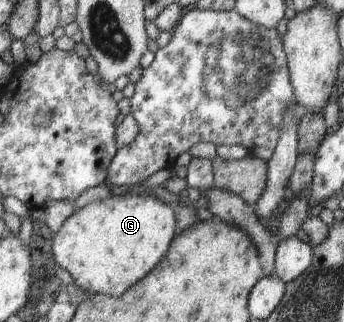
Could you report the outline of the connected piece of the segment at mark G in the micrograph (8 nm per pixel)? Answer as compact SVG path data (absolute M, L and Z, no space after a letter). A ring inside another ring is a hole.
M134 194L134 196L110 196L102 200L94 200L86 204L82 210L74 212L68 218L51 241L51 252L54 261L62 269L67 270L74 283L88 294L106 294L120 296L138 280L142 280L156 264L166 258L170 244L176 238L176 216L168 204L152 198L150 194Z

